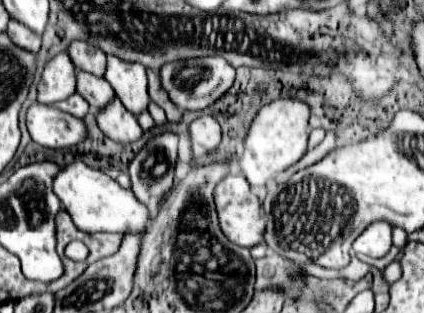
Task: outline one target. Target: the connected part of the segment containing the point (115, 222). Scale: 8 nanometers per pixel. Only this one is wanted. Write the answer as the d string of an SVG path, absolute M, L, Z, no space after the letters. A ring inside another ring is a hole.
M86 163L64 165L54 179L54 193L60 197L62 207L68 211L76 227L84 233L110 231L110 233L140 233L148 221L148 209L134 197L132 189L120 187L106 173L88 167Z

